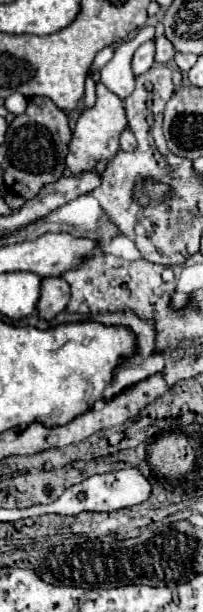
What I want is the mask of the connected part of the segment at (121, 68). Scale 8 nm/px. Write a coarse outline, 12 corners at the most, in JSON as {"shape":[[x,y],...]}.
{"shape":[[145,26],[121,44],[101,68],[99,80],[121,100],[135,88],[133,52],[155,36]]}

